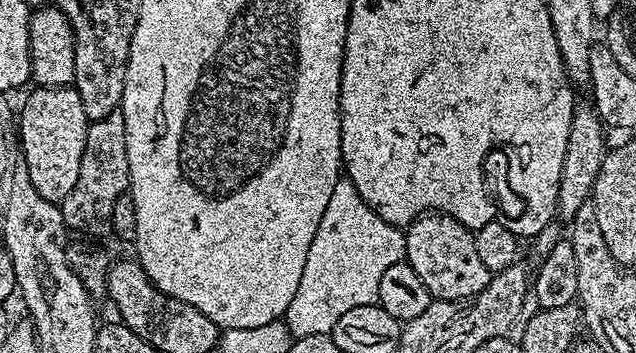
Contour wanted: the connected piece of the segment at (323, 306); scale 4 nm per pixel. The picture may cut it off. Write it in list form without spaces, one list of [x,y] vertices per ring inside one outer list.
[[[340,182],[336,190],[332,190],[324,218],[320,218],[320,226],[316,229],[316,238],[312,238],[312,246],[308,246],[308,258],[304,262],[304,274],[300,274],[300,286],[296,286],[296,298],[292,298],[284,317],[292,336],[333,333],[336,322],[340,322],[348,310],[377,301],[384,270],[405,259],[405,231],[384,222],[349,183]]]

